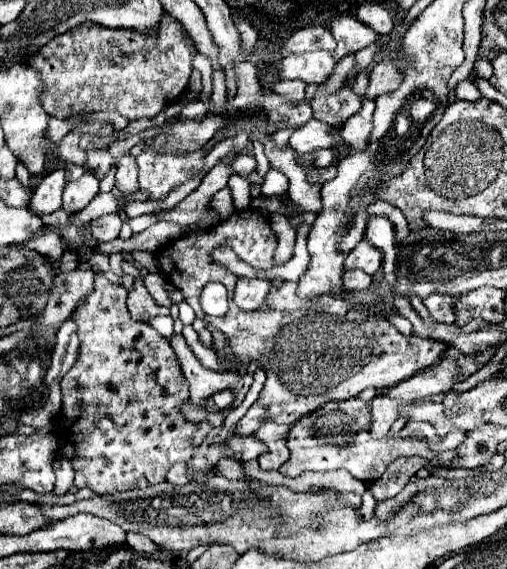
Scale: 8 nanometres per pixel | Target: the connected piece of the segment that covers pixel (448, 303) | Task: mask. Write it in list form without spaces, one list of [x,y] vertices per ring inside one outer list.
[[[433,294],[433,296],[425,298],[423,304],[427,306],[427,310],[431,312],[431,316],[433,316],[437,322],[451,324],[451,322],[455,320],[453,304],[455,304],[457,300],[459,300],[457,296],[441,296],[441,294]]]

